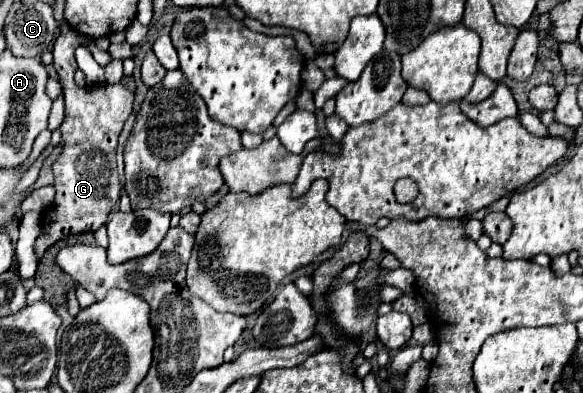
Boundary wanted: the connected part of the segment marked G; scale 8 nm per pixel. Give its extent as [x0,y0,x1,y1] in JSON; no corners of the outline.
[34,31,134,259]

